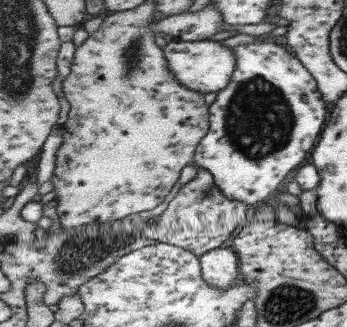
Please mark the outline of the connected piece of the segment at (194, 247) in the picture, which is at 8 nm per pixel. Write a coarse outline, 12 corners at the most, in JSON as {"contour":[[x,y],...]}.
{"contour":[[210,171],[180,188],[148,239],[201,257],[228,244],[248,204]]}

